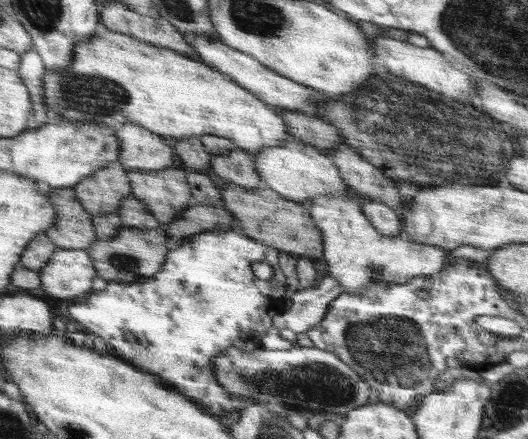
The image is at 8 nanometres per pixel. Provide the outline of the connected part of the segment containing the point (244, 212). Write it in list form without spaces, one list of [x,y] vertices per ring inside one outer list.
[[[231,183],[220,194],[220,206],[233,215],[241,233],[280,251],[306,256],[314,262],[323,258],[323,236],[305,204],[285,199],[270,188],[251,190]]]

